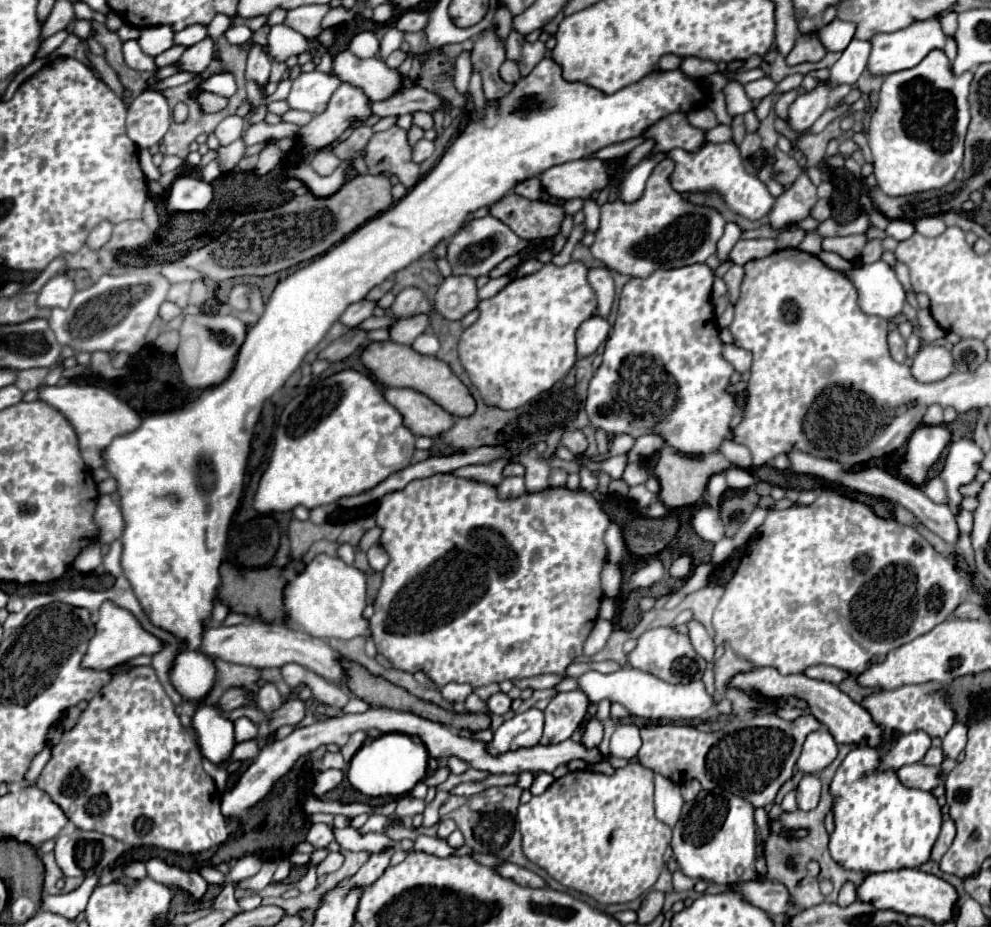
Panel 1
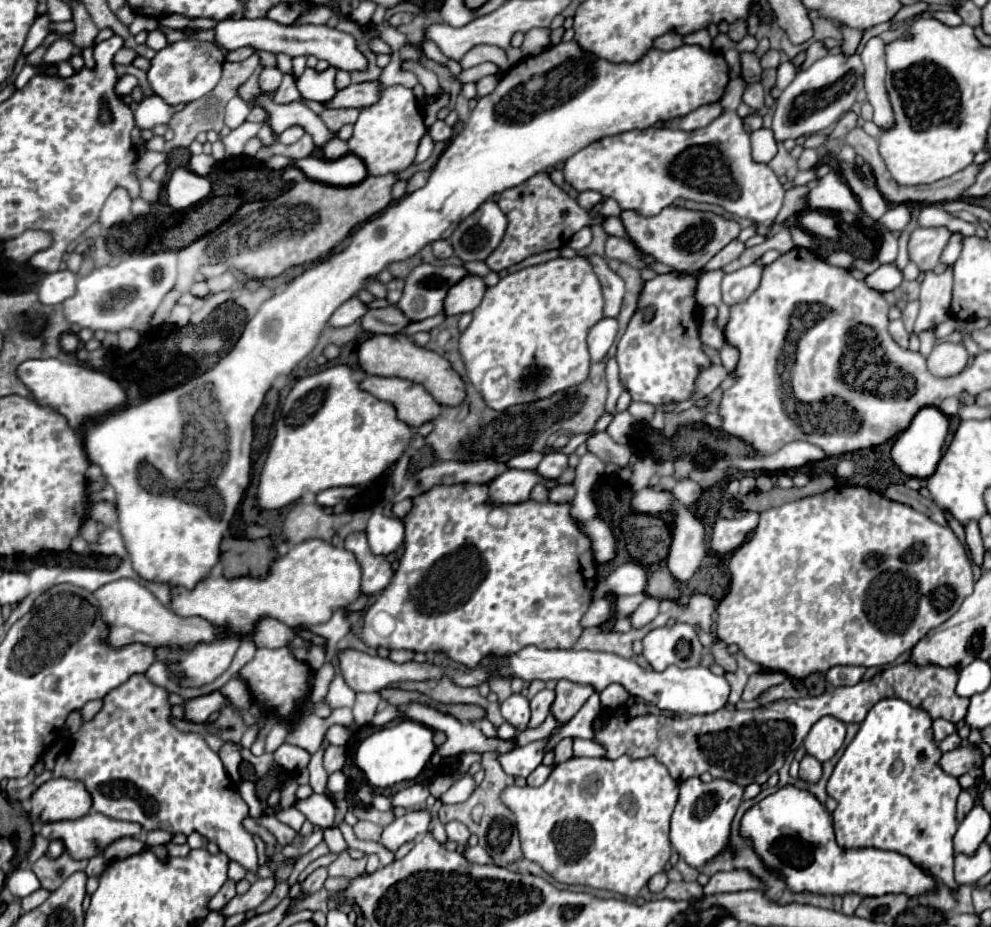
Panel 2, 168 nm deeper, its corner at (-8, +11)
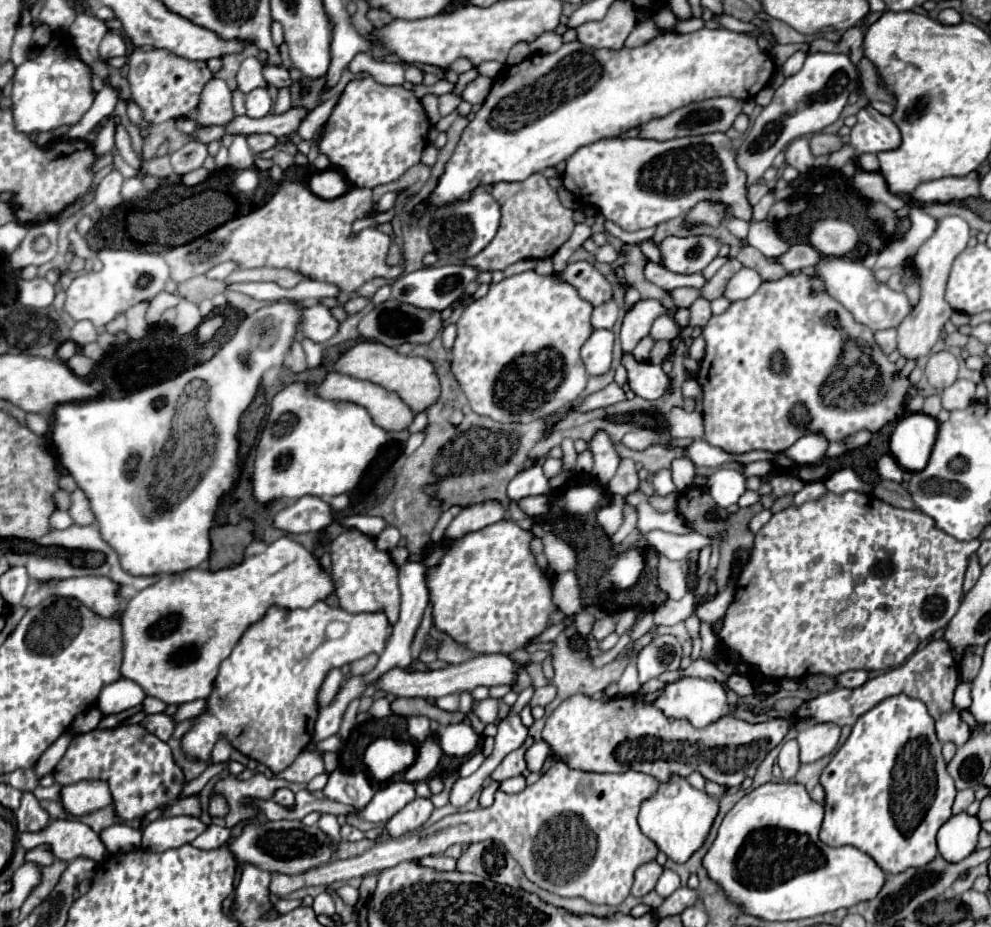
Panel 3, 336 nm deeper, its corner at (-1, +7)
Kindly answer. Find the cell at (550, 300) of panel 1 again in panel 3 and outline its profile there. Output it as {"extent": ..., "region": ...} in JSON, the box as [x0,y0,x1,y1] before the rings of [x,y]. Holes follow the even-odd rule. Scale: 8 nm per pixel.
{"extent":[452,271,592,423],"region":[[[534,271],[494,283],[486,297],[466,305],[456,323],[452,373],[474,413],[502,423],[530,423],[576,401],[588,381],[580,349],[592,335],[590,315],[592,305],[586,305],[572,285]],[[542,349],[554,351],[552,363],[544,355],[538,357]]]}

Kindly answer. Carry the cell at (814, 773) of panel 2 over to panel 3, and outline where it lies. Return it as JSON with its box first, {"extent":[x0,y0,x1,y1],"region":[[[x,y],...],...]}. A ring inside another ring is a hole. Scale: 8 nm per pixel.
{"extent":[778,739,800,781],"region":[[[794,739],[782,741],[782,749],[778,755],[778,765],[782,769],[784,781],[790,781],[790,775],[796,775],[800,769],[800,759],[798,759],[798,743]]]}

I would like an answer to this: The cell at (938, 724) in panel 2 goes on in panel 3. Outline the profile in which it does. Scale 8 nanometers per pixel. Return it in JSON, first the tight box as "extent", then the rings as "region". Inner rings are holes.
{"extent":[936,707,970,747],"region":[[[954,707],[952,711],[946,711],[938,721],[936,721],[936,733],[942,743],[952,741],[956,747],[964,745],[970,739],[970,725],[962,721],[960,709]]]}

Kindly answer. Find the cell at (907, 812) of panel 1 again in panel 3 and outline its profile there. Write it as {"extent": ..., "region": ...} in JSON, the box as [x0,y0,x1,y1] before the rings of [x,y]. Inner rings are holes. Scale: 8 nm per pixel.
{"extent":[820,693,956,873],"region":[[[900,693],[884,699],[874,709],[864,713],[852,727],[846,743],[822,771],[820,783],[826,791],[826,815],[820,829],[820,839],[826,845],[852,845],[870,855],[884,873],[902,873],[902,869],[926,865],[926,861],[932,861],[938,855],[936,833],[952,817],[956,787],[946,771],[942,743],[936,737],[934,719],[922,701]],[[852,775],[858,779],[854,785],[850,785]]]}

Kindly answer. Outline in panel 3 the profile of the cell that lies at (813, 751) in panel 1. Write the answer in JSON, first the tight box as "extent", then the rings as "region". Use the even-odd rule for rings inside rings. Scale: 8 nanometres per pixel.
{"extent":[796,723,840,763],"region":[[[812,723],[802,727],[796,741],[800,745],[800,763],[814,763],[830,755],[840,739],[840,727],[834,723]]]}

